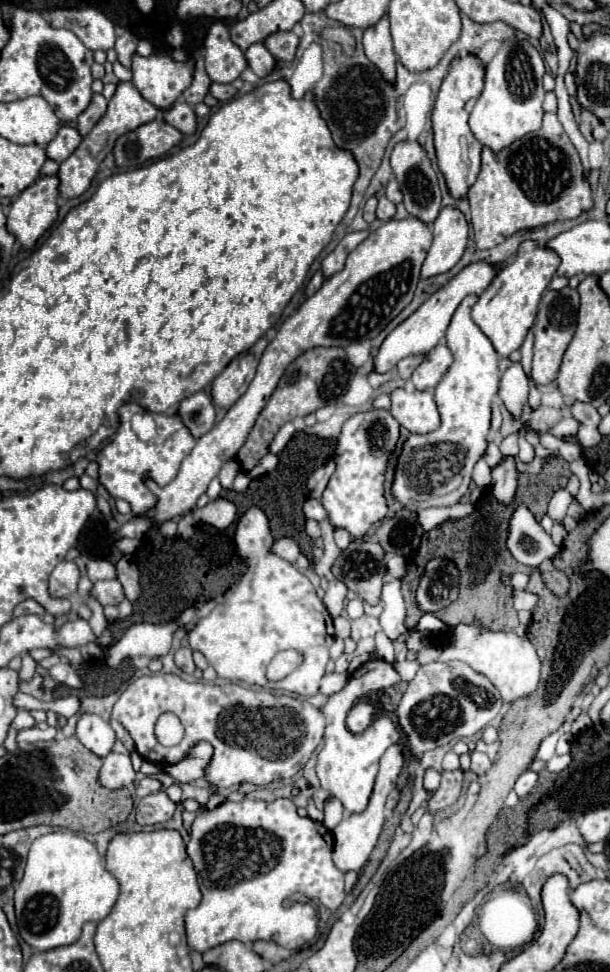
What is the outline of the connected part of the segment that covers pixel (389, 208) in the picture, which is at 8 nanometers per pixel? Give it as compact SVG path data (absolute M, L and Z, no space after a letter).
M381 195L379 205L377 205L377 219L379 221L389 221L393 217L393 213L395 213L395 205L385 195Z

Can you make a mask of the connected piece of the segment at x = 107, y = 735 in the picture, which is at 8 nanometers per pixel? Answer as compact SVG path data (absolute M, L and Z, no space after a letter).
M83 713L77 723L77 739L89 751L93 751L97 757L105 757L111 753L117 737L115 737L115 731L111 729L109 721L101 719L97 715Z

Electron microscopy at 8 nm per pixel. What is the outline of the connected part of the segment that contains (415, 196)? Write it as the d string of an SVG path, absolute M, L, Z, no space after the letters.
M417 141L397 143L391 153L391 167L401 185L403 205L405 205L407 213L411 217L417 217L419 221L425 221L427 225L431 225L437 219L437 213L441 211L441 191L437 185L437 173L431 167L425 149Z

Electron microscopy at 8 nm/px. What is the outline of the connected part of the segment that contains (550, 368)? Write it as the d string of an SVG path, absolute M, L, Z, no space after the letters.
M565 287L561 291L543 293L539 313L535 319L535 345L533 345L533 367L531 367L531 379L535 385L547 385L555 381L561 357L577 327L577 311L579 311L579 293L575 289Z

